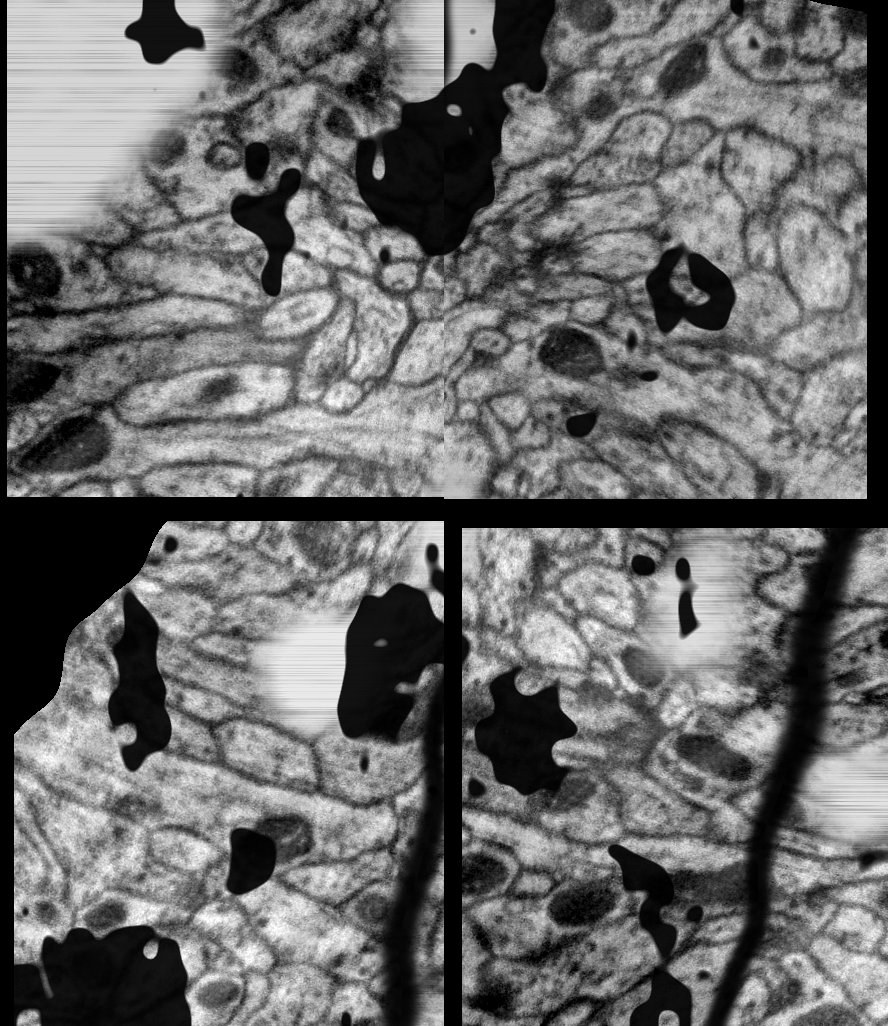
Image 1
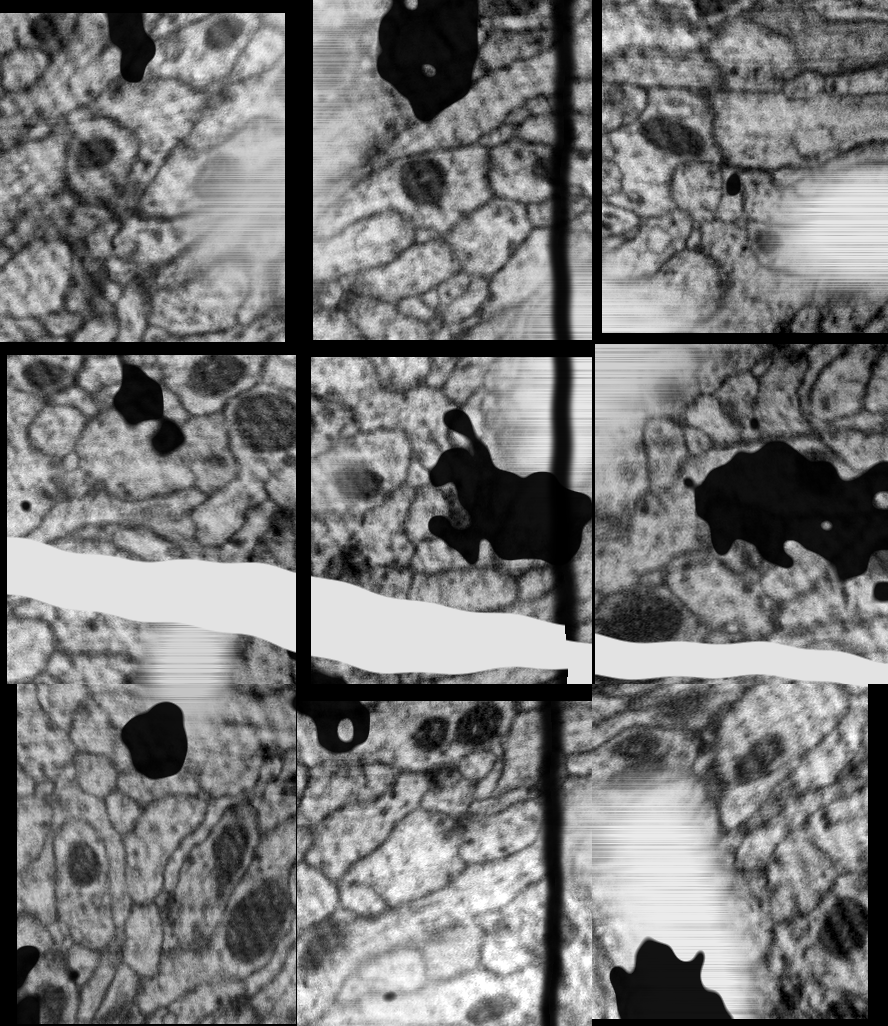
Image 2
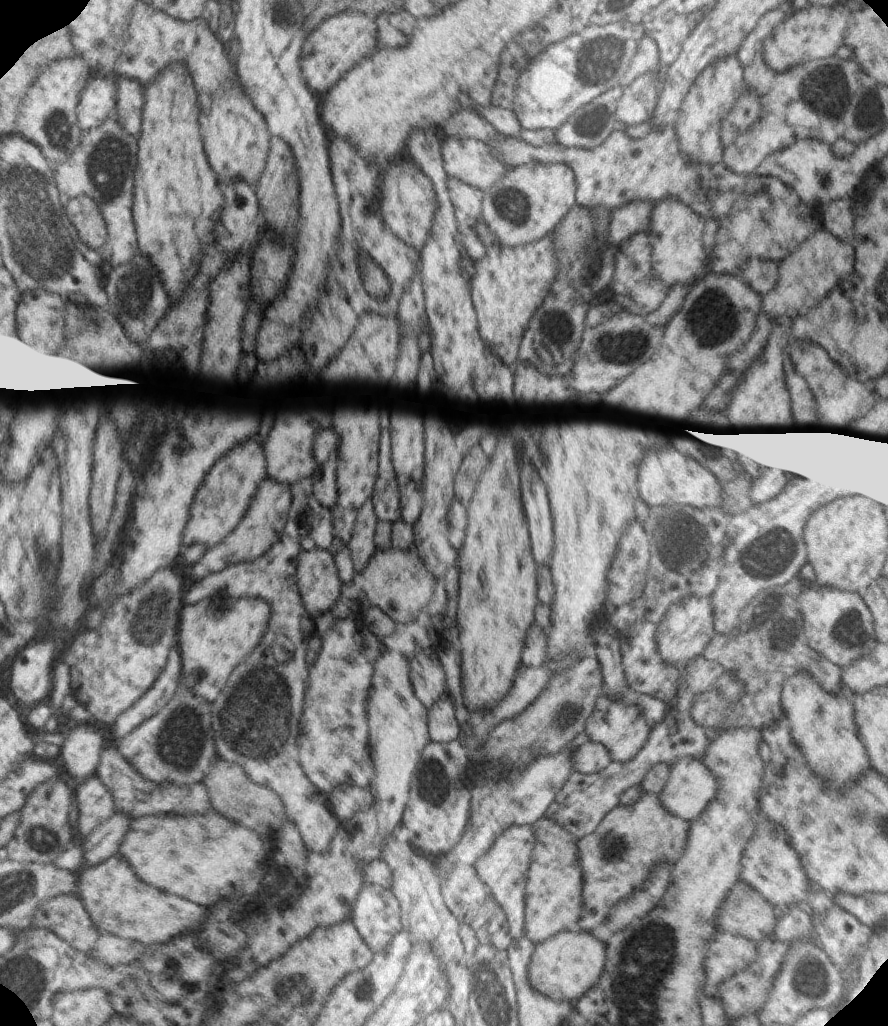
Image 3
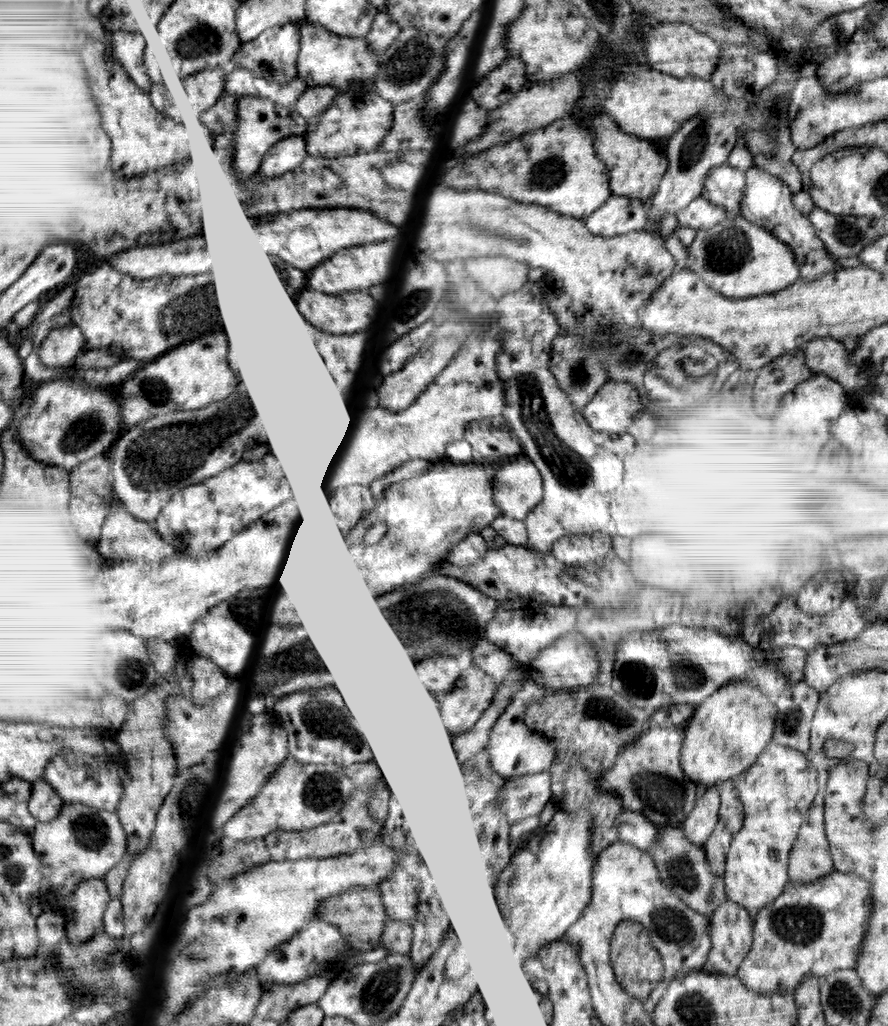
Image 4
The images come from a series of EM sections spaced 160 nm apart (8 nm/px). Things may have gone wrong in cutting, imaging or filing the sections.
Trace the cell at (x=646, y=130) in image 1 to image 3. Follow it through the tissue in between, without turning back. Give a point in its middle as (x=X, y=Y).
(x=772, y=867)

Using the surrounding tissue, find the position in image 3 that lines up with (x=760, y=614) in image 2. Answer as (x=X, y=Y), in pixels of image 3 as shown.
(x=748, y=491)

